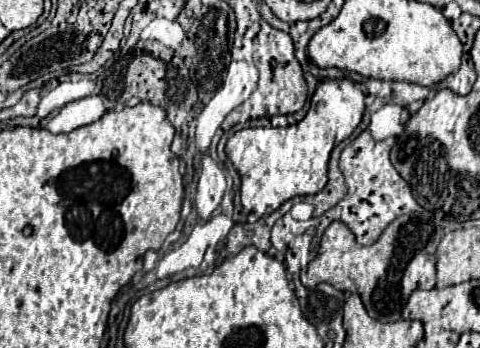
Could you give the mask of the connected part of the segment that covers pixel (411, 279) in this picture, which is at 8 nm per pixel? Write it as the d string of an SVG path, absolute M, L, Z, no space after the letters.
M402 215L394 219L380 239L364 247L342 221L330 223L324 231L318 255L301 270L300 281L304 287L316 287L326 281L332 287L348 293L358 293L368 315L382 323L400 319L400 311L414 289L434 289L436 285L436 247L442 239L442 229L416 215Z

